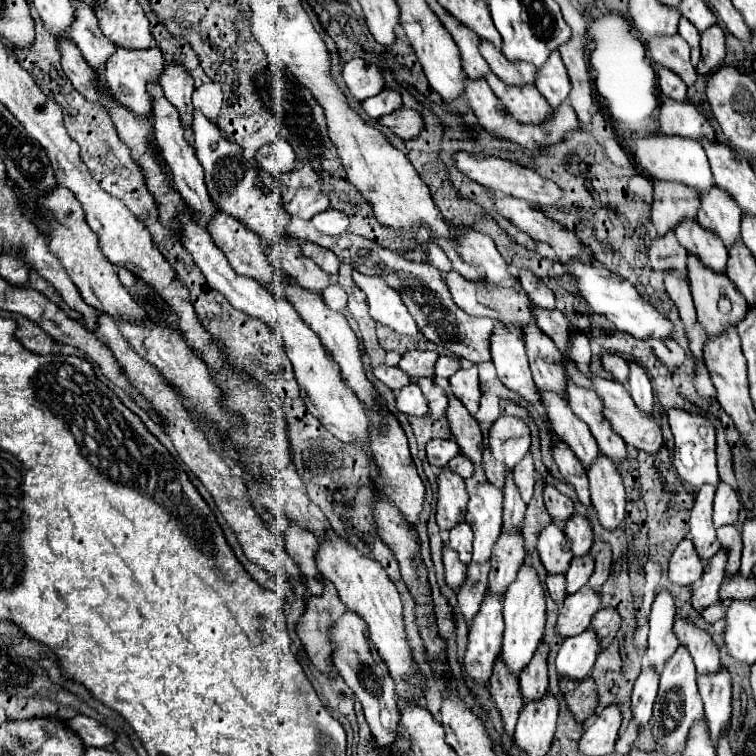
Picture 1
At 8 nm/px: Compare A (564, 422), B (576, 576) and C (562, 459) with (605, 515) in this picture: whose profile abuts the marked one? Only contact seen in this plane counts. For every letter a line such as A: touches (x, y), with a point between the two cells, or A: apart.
A: touches (593, 461)
B: apart
C: touches (589, 488)

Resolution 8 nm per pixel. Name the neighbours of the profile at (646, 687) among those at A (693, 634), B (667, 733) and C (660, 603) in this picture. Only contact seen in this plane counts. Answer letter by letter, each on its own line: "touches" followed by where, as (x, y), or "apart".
A: apart
B: touches (656, 695)
C: touches (652, 665)

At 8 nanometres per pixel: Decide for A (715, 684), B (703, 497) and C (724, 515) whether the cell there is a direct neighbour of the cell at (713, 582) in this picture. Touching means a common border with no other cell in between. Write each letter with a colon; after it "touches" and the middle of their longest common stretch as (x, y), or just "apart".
A: apart
B: touches (712, 556)
C: apart

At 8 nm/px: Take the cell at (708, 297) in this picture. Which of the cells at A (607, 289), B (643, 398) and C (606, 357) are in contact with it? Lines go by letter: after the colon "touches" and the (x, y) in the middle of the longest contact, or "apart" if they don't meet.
A: apart
B: apart
C: apart

